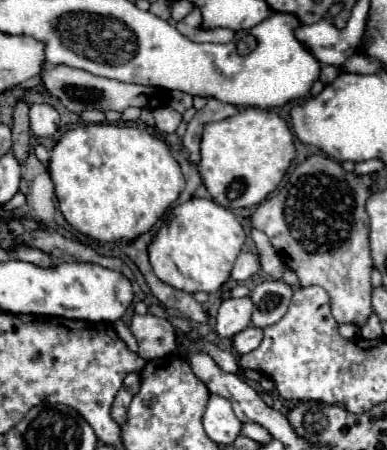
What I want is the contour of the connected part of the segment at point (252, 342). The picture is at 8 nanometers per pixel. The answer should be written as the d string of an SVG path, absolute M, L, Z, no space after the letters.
M247 327L245 331L241 331L241 333L237 333L237 335L233 337L233 347L237 349L239 355L245 355L245 353L257 349L257 345L261 343L261 333L263 333L261 329Z

